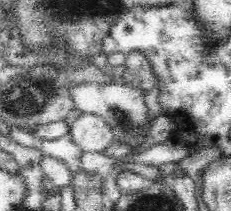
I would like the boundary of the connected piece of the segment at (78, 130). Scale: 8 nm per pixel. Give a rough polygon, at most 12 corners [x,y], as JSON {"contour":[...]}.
{"contour":[[81,113],[71,124],[73,141],[101,152],[115,141],[104,118]]}

